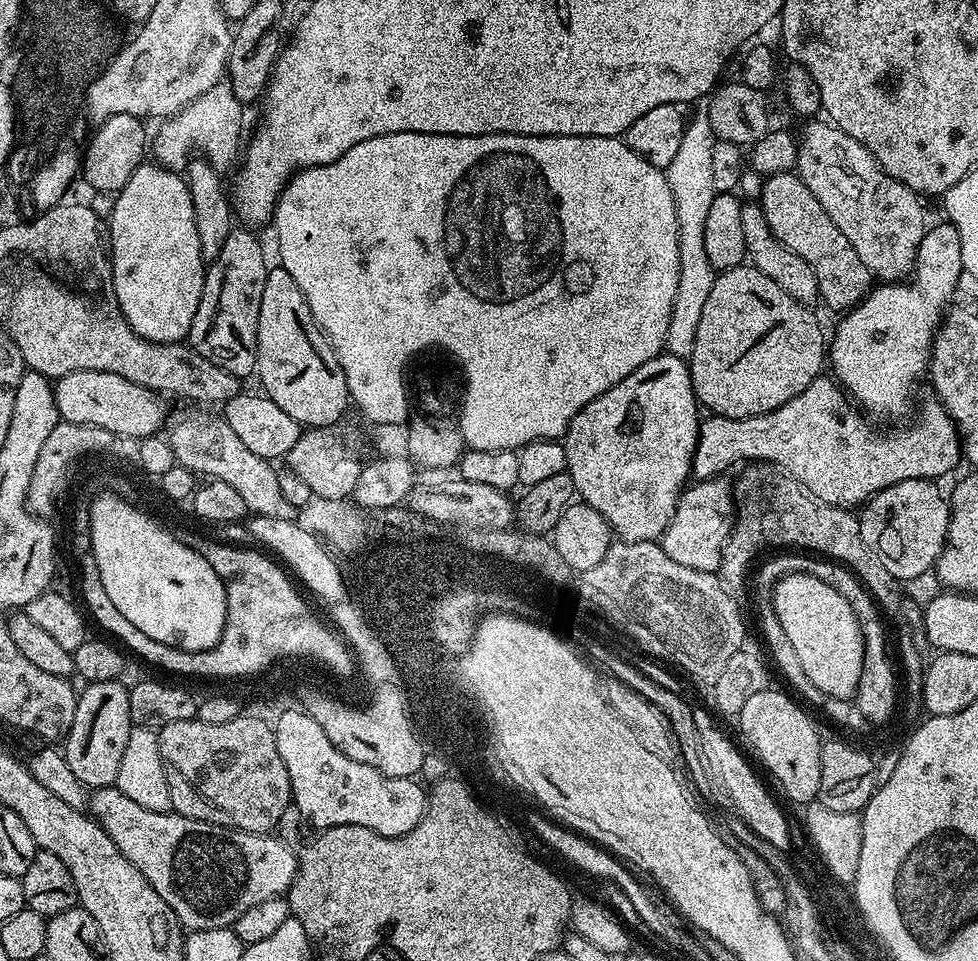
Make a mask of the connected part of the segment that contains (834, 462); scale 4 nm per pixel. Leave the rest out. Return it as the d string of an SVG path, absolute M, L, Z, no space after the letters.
M821 374L814 382L810 382L810 386L806 386L806 390L802 390L802 394L790 398L790 402L778 410L750 418L709 415L700 421L700 433L692 459L692 476L696 480L714 480L724 474L727 468L735 469L745 462L777 464L814 498L830 506L856 510L867 504L874 494L886 490L886 486L907 480L936 482L941 479L939 476L946 475L956 463L961 463L960 433L956 431L956 424L939 400L929 398L921 408L919 405L915 409L907 423L893 427L896 428L893 432L875 432L871 428L873 425L859 411L844 412L844 400L846 393L843 387L831 375Z

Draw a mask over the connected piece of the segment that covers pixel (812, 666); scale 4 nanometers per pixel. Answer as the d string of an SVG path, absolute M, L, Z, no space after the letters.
M794 572L779 579L772 602L806 675L825 697L855 697L864 673L864 635L854 610L838 590L808 573Z

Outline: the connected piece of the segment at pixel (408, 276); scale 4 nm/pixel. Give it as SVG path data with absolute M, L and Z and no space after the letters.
M399 132L398 134L382 134L374 138L366 138L366 142L358 142L358 146L350 146L342 158L329 164L303 168L289 180L286 187L280 191L274 213L276 224L276 248L280 251L279 267L285 268L298 282L302 294L308 299L310 314L318 322L324 332L324 337L332 344L334 354L346 374L346 386L351 403L360 407L360 412L373 425L380 423L405 423L409 418L410 397L406 387L406 369L409 360L414 356L427 353L429 350L443 350L449 357L455 359L462 369L464 378L464 394L459 401L460 436L459 439L471 450L519 450L535 440L560 440L567 432L570 422L594 398L606 394L622 378L634 374L638 366L650 362L650 358L661 355L665 351L664 335L668 329L668 316L674 306L674 294L678 290L678 214L674 210L674 194L670 190L667 175L661 169L650 166L646 158L634 154L623 139L614 136L511 136L499 132L493 136L443 136L442 134L426 134L425 132Z

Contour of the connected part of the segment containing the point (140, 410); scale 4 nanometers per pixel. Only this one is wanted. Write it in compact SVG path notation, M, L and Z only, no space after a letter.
M98 370L71 372L55 381L54 398L61 420L86 426L98 426L112 433L116 438L155 436L166 424L163 404L165 401L146 386L138 386L118 374Z

